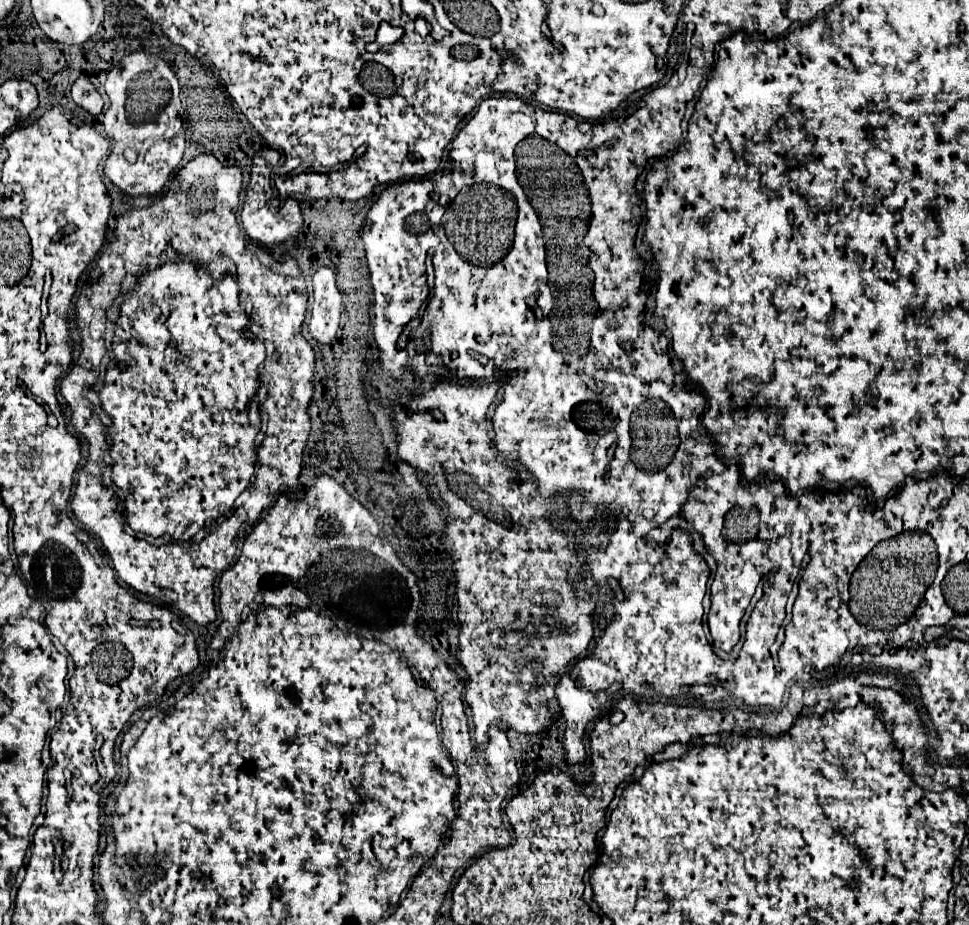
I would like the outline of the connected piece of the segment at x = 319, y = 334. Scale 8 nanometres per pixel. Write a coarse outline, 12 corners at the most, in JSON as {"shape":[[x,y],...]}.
{"shape":[[334,272],[314,274],[310,334],[330,344],[340,328],[342,294]]}

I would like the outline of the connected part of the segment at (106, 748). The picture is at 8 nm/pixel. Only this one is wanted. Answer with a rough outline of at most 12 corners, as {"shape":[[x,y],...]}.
{"shape":[[104,734],[104,743],[100,749],[105,768],[107,782],[113,781],[117,774],[113,758],[114,742],[108,742]]}

